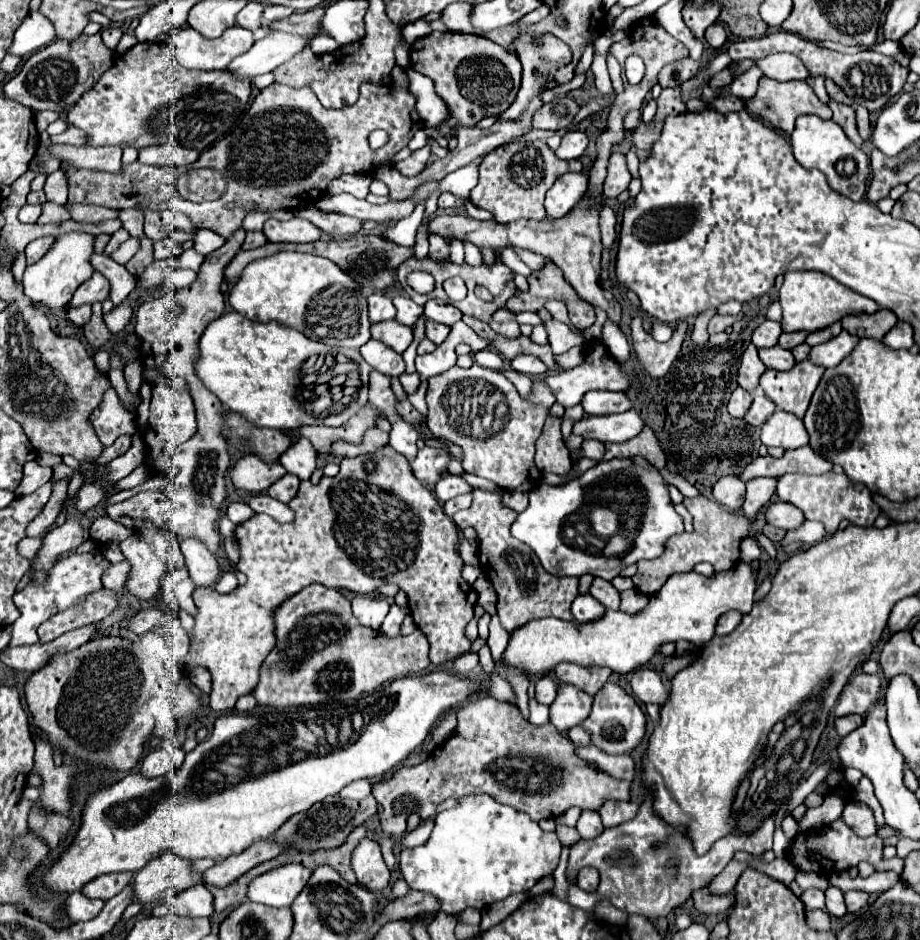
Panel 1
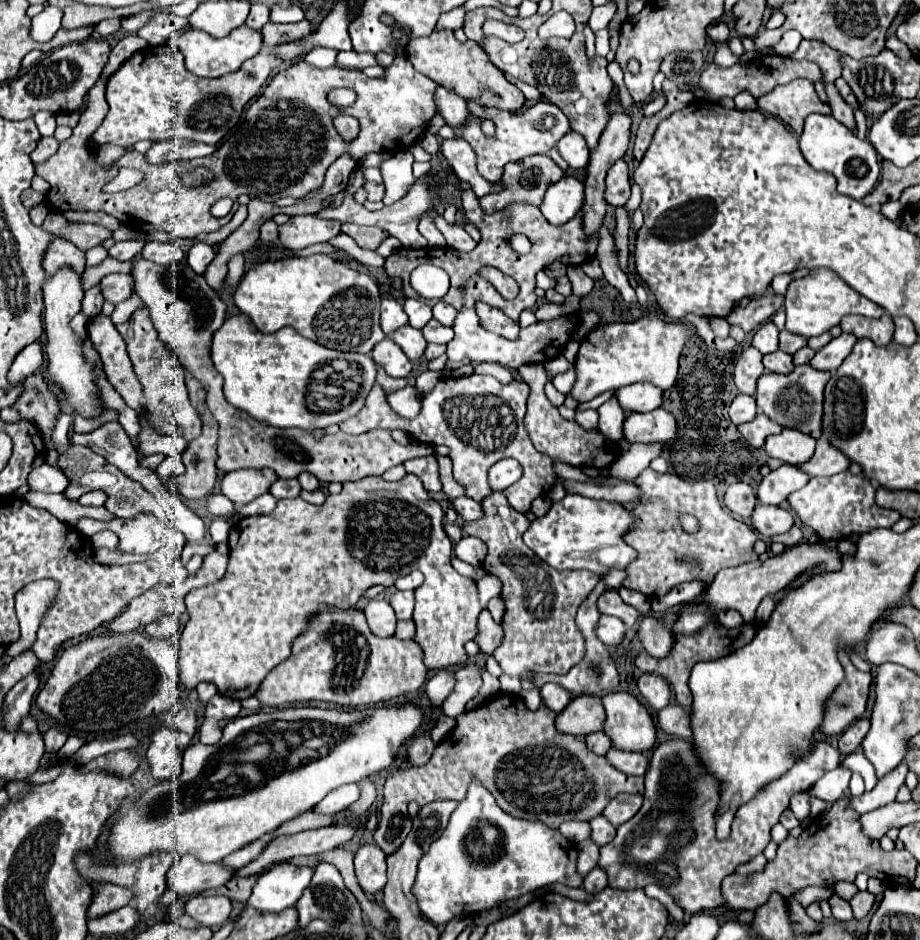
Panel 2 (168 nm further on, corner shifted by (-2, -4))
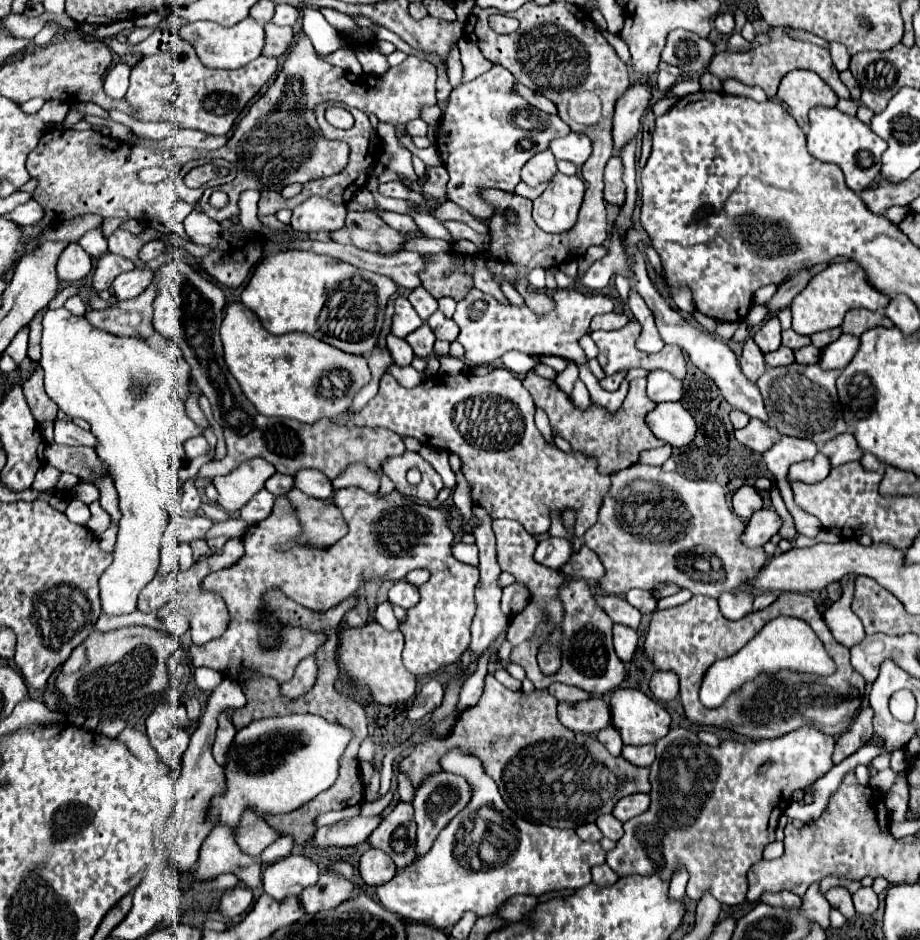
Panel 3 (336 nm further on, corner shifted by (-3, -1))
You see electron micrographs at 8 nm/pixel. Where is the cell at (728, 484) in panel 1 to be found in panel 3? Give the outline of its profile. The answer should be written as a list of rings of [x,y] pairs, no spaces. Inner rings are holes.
[[[740,487],[734,497],[732,497],[732,507],[734,507],[734,513],[738,517],[742,517],[744,521],[748,521],[752,517],[754,511],[762,509],[762,497],[760,493],[754,489],[754,487]]]

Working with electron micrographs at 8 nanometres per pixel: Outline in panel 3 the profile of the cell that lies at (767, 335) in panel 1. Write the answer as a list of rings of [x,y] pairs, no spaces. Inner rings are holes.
[[[770,317],[756,333],[754,333],[754,343],[762,349],[762,353],[776,351],[780,347],[780,321],[778,317]]]

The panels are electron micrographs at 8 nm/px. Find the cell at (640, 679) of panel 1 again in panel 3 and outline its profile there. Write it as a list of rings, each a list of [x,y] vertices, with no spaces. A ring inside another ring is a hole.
[[[656,671],[650,679],[650,691],[654,699],[666,703],[678,695],[678,677],[670,671]]]

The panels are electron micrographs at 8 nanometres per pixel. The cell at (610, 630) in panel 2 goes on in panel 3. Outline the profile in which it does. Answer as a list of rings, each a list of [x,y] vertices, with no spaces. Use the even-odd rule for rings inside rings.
[[[616,623],[616,625],[612,627],[612,643],[614,643],[616,655],[618,655],[622,661],[630,661],[632,655],[634,655],[634,651],[636,651],[638,635],[636,635],[634,629]]]

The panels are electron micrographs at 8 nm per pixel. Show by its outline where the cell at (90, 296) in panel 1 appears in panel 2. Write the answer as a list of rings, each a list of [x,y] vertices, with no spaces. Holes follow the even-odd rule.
[[[109,274],[101,280],[101,290],[107,302],[119,304],[131,298],[135,290],[135,280],[131,278],[131,274]]]

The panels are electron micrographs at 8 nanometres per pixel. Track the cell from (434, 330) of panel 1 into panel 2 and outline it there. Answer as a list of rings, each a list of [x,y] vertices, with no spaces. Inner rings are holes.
[[[435,318],[427,322],[427,326],[423,328],[423,334],[427,342],[435,342],[435,344],[447,344],[449,340],[453,340],[453,328],[447,328],[435,322]]]

